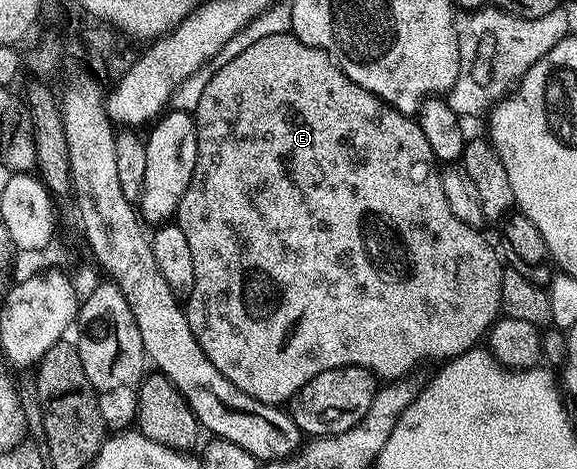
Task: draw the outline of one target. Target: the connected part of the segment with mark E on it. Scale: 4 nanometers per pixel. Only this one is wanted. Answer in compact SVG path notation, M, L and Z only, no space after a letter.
M277 33L277 35L275 35L275 36L270 36L270 37L263 37L263 38L261 38L261 39L260 39L260 41L258 41L258 42L256 42L256 45L251 45L251 46L249 46L249 48L248 48L248 49L245 49L245 50L244 50L244 53L242 53L242 54L240 54L240 56L238 56L238 57L235 57L235 58L233 58L233 59L232 59L232 61L228 61L228 63L227 63L227 64L226 64L226 65L224 65L224 67L223 67L223 68L221 68L221 69L219 69L219 71L215 71L215 72L213 72L213 75L212 75L212 77L211 77L211 80L210 80L210 81L208 81L208 85L206 85L206 86L205 86L205 88L204 88L204 91L203 91L203 92L202 92L202 94L201 94L201 96L200 96L200 103L199 103L199 104L198 104L198 105L196 105L196 107L195 107L195 109L194 109L194 111L193 111L193 112L192 112L192 114L193 114L193 117L194 117L194 124L195 124L195 125L196 125L196 169L192 169L192 181L188 181L188 189L184 189L184 197L180 197L180 205L179 205L179 206L178 206L178 214L177 214L177 216L176 216L176 222L177 222L177 225L178 225L178 227L179 227L179 228L180 228L180 229L184 229L184 238L186 238L186 239L187 239L187 241L188 241L188 249L192 249L192 262L193 262L193 267L194 267L194 271L195 271L195 273L196 273L196 281L195 281L195 282L194 282L194 284L193 284L193 285L192 285L192 289L191 289L191 290L190 290L190 291L189 291L189 293L188 293L188 298L187 298L187 299L190 299L190 300L188 300L188 301L187 301L187 300L185 300L185 303L184 303L184 310L185 310L185 313L186 313L186 316L187 316L187 317L188 317L188 325L192 325L192 333L193 333L193 334L194 334L194 336L195 336L195 337L196 337L196 341L200 341L200 349L204 349L204 353L208 353L208 361L212 361L212 365L216 365L216 369L220 369L220 373L224 373L224 377L228 377L228 381L232 381L232 385L236 385L236 389L240 389L240 390L241 390L241 391L243 391L243 392L244 392L244 393L248 393L248 397L256 397L256 401L260 401L260 402L261 402L261 403L272 403L272 404L275 404L275 405L282 405L282 404L285 404L285 403L286 403L286 402L287 402L287 401L289 401L289 400L291 400L291 399L293 399L293 398L294 398L294 396L295 396L295 395L297 395L297 393L298 393L298 390L299 390L299 389L300 389L300 388L302 388L302 387L303 387L303 385L305 385L305 384L306 384L306 383L307 383L307 382L308 382L308 381L312 381L312 377L316 377L316 373L324 373L324 372L325 372L325 371L327 371L327 370L328 370L328 369L336 369L336 368L337 368L337 367L362 367L362 368L364 368L364 369L365 369L365 371L369 371L369 372L370 372L370 374L371 374L371 375L372 375L372 376L373 376L373 377L374 377L374 379L375 379L375 380L378 380L378 381L402 381L402 380L405 380L405 379L406 379L406 378L407 378L407 376L406 376L406 374L408 374L408 373L409 373L409 371L414 371L414 370L416 370L416 369L417 369L417 367L418 367L418 366L420 366L420 365L421 365L421 363L430 363L430 362L432 362L432 361L433 361L433 359L438 359L438 360L437 360L437 361L449 361L449 360L452 360L452 359L455 359L455 358L456 358L456 356L458 356L458 355L463 355L463 354L464 354L464 353L465 353L465 351L472 351L472 350L475 350L475 348L477 348L477 347L478 347L478 346L479 346L479 343L478 343L478 338L480 338L480 337L481 337L481 335L482 335L482 338L483 338L483 336L485 336L485 335L486 335L486 334L487 334L487 332L489 332L489 330L490 330L490 328L491 328L491 327L493 327L493 325L494 325L494 320L495 320L495 319L497 319L497 318L499 318L499 315L500 315L500 312L501 312L501 310L502 310L502 298L501 298L501 297L500 297L500 281L501 281L501 280L502 280L502 269L503 269L503 264L502 264L502 263L501 263L501 262L500 262L500 259L499 259L499 256L498 256L498 255L497 255L497 254L496 254L496 251L495 251L495 255L496 255L496 256L494 256L494 251L493 251L493 249L492 249L492 248L490 248L490 247L489 247L489 245L488 245L488 244L486 244L486 239L485 239L485 237L484 237L484 236L482 236L482 233L481 233L481 232L480 232L480 231L479 231L479 230L478 230L478 229L477 229L477 228L474 228L474 227L469 227L469 226L468 226L468 225L464 225L464 221L460 221L460 217L456 217L456 213L452 213L452 209L451 209L451 208L450 208L450 207L449 207L449 206L448 206L448 201L447 201L447 200L446 200L446 199L445 199L445 197L444 197L444 185L443 185L443 184L442 184L442 177L441 177L441 174L440 174L440 163L439 163L439 162L438 162L438 160L436 160L436 159L435 159L435 158L434 158L434 155L433 155L433 153L432 153L432 148L431 148L431 146L430 146L430 145L428 145L428 140L427 140L427 138L426 138L426 137L424 137L424 130L422 130L422 129L421 129L421 125L420 125L420 123L419 123L419 120L418 120L418 119L417 119L417 118L414 118L414 117L411 117L411 116L409 116L409 115L401 115L401 114L400 114L400 112L399 112L399 111L397 111L397 110L395 110L395 108L394 108L394 107L389 107L389 106L388 106L388 105L387 105L387 103L384 103L384 102L382 102L382 100L381 100L381 99L378 99L378 98L376 98L376 97L375 97L375 95L374 95L374 94L372 94L372 92L370 92L370 91L365 91L365 90L364 90L364 88L362 88L362 87L361 87L361 86L360 86L360 85L356 85L356 84L355 84L355 83L354 83L354 82L353 82L353 81L352 81L352 80L350 80L350 78L348 78L348 77L347 77L347 76L346 76L346 75L345 75L345 73L343 73L343 71L341 71L341 70L340 70L340 68L339 68L339 67L338 67L338 66L337 66L337 65L336 65L336 64L334 64L334 61L333 61L333 59L331 59L331 58L330 58L330 55L329 55L329 54L328 54L328 53L327 53L327 52L326 52L326 51L321 51L321 50L320 50L320 49L316 49L316 48L315 48L315 47L313 47L313 46L312 46L312 45L304 45L304 44L303 44L303 43L302 43L302 42L301 42L301 41L300 41L300 40L298 40L298 38L297 38L297 37L295 37L295 36L294 36L294 34L293 34L293 33L289 33L289 34L286 34L286 33Z

